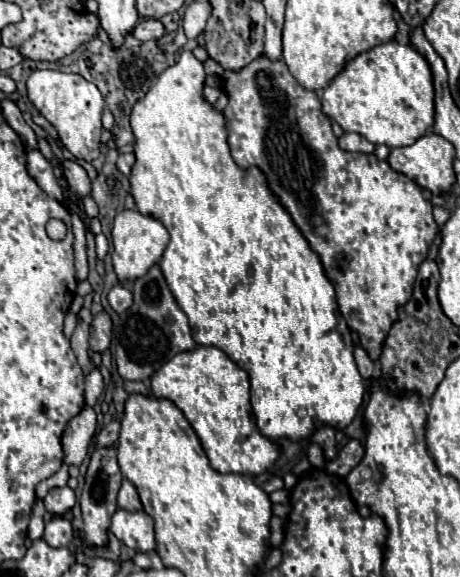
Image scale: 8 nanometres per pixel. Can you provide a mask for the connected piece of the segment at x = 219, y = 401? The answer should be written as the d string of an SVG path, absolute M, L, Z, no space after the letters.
M216 347L178 353L152 377L152 395L170 399L190 421L210 465L220 473L260 475L280 457L280 445L264 437L252 419L248 373Z

